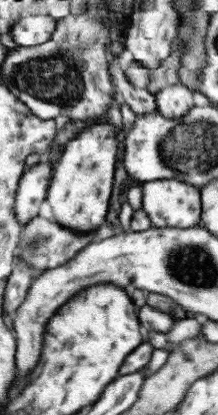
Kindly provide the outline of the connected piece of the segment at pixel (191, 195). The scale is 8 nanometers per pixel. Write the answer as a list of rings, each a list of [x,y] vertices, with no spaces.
[[[161,179],[147,181],[142,184],[141,210],[149,217],[153,227],[189,228],[200,222],[200,191],[193,185],[175,179]]]

